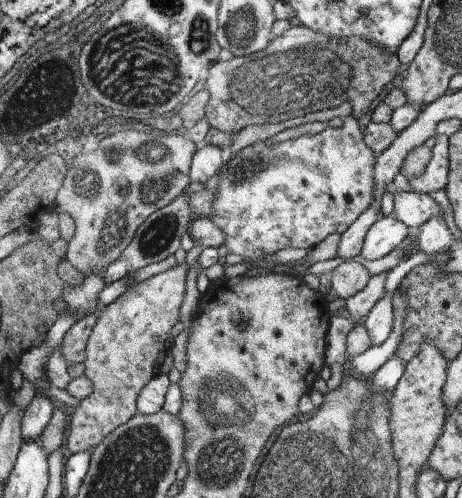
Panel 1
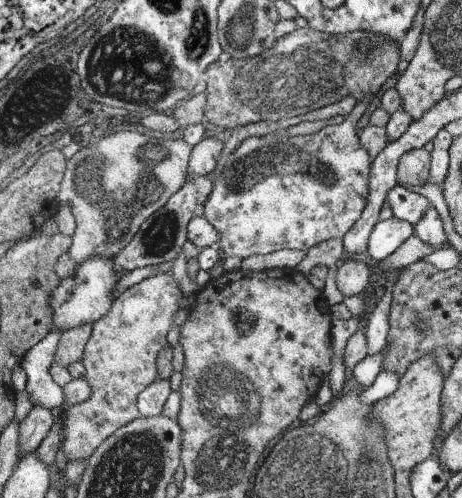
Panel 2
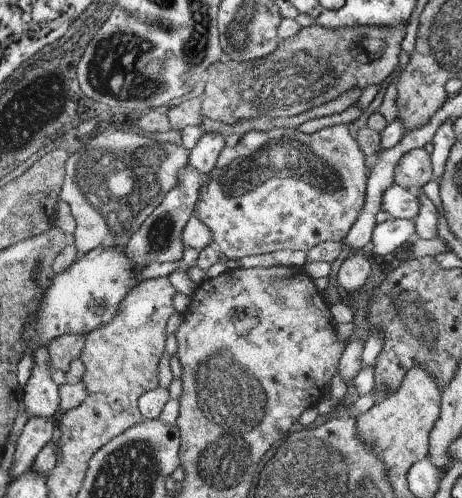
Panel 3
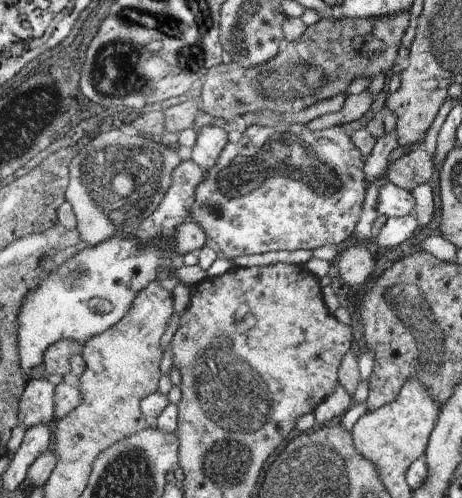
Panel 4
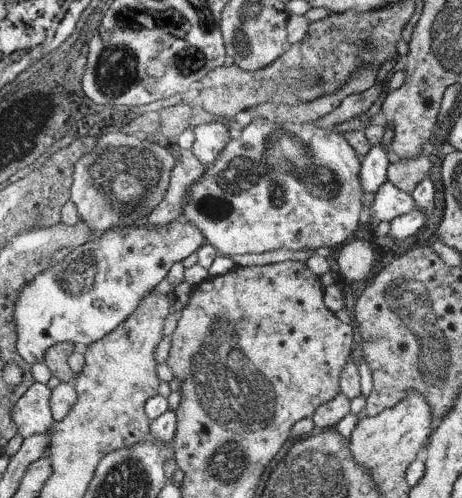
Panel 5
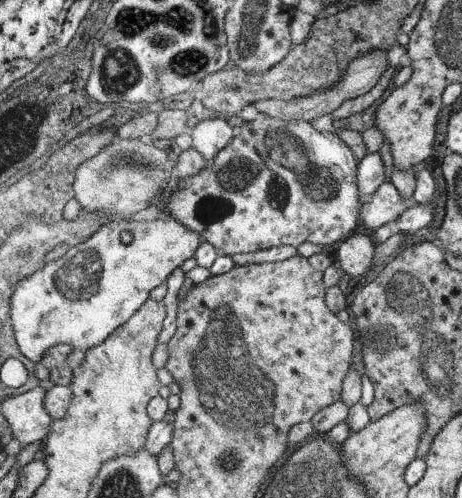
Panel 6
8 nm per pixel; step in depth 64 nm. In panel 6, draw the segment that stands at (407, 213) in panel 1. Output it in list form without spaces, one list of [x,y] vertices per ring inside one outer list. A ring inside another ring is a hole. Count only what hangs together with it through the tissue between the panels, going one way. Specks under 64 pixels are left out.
[[[381,184],[369,202],[359,206],[359,222],[365,230],[377,230],[383,224],[391,224],[411,206],[411,200],[403,200],[393,184]]]

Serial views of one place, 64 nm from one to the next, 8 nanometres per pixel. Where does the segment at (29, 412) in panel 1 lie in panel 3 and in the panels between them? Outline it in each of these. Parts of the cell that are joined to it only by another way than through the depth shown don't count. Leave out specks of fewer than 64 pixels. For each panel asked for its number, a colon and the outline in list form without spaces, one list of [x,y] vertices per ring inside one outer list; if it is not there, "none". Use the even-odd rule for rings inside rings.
2: [[[33,408],[25,420],[19,424],[19,458],[25,458],[27,454],[33,454],[39,444],[45,440],[53,426],[51,412],[45,408]]]
3: [[[31,418],[27,420],[17,446],[15,446],[15,460],[9,468],[9,478],[15,482],[21,474],[25,474],[31,466],[37,454],[57,436],[57,428],[53,418]]]

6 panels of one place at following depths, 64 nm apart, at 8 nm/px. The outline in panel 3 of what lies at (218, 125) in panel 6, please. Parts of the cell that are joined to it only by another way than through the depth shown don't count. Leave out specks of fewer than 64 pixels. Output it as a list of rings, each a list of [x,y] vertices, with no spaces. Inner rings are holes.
[[[203,132],[201,138],[197,140],[197,144],[193,146],[193,150],[189,152],[189,160],[187,164],[193,166],[195,170],[201,172],[201,176],[207,178],[207,174],[213,170],[219,152],[225,148],[223,136],[215,134],[215,132]]]

